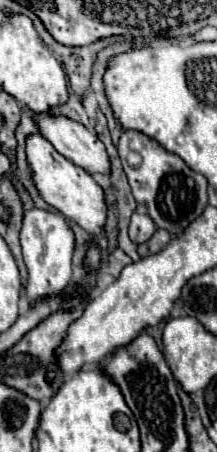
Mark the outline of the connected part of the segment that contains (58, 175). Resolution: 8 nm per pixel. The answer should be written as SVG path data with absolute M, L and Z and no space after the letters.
M40 134L26 136L26 162L32 174L32 182L46 204L54 206L68 220L74 220L88 234L102 232L102 226L106 222L104 192L86 170L78 168L76 164L70 164L70 160L66 160L60 152L56 152L54 146Z

